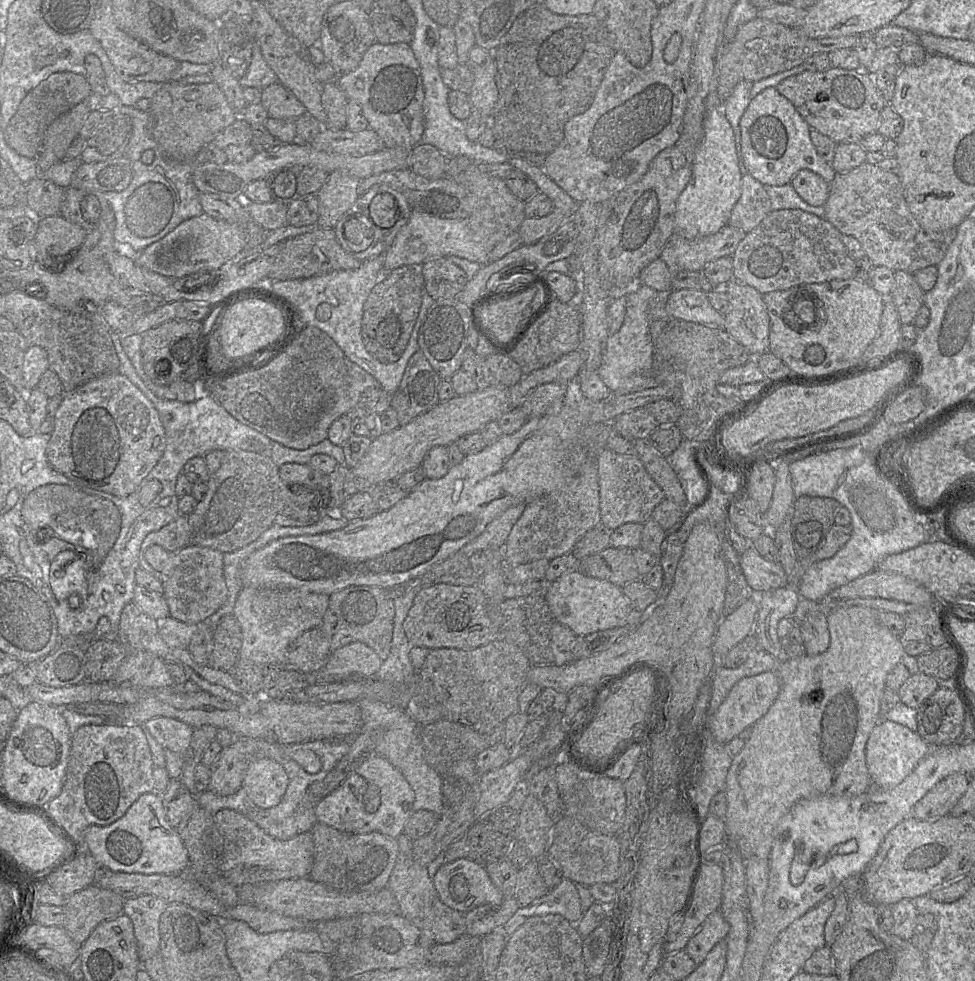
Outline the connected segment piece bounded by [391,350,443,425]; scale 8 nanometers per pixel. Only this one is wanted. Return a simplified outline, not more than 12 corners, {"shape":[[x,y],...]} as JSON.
{"shape":[[411,356],[391,407],[405,425],[440,402],[443,379]]}

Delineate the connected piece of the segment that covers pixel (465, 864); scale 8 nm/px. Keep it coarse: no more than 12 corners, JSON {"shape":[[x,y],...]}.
{"shape":[[466,858],[433,877],[441,901],[462,913],[505,898],[486,867]]}

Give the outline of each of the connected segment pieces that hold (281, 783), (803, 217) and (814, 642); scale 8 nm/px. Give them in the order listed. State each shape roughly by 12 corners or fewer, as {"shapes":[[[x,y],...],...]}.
{"shapes":[[[250,762],[242,787],[258,807],[280,803],[288,783],[281,764]],[[771,211],[733,253],[763,295],[853,278],[828,220]],[[800,599],[792,617],[806,655],[827,650],[827,611]]]}

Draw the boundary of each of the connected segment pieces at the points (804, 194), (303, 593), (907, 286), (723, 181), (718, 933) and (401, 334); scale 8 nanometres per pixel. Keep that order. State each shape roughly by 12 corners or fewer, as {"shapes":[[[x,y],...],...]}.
{"shapes":[[[808,169],[790,184],[811,206],[824,206],[831,184]],[[243,587],[239,660],[284,663],[321,626],[330,596]],[[894,272],[889,298],[902,325],[913,324],[924,304],[914,273]],[[723,106],[704,120],[674,234],[725,227],[741,196],[734,132]],[[720,910],[706,918],[684,950],[699,965],[729,928]],[[422,265],[390,271],[363,310],[362,338],[400,359],[417,321]]]}

